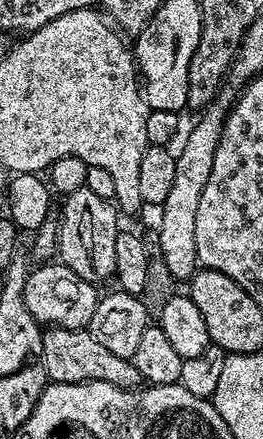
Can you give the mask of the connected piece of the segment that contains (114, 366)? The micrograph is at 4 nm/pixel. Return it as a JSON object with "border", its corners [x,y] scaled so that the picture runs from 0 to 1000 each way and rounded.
{"border":[[[202,743],[163,752],[163,827],[194,870],[395,870],[479,888],[517,886],[544,870],[536,847],[498,818],[441,811],[346,763],[342,749],[266,752]]]}

